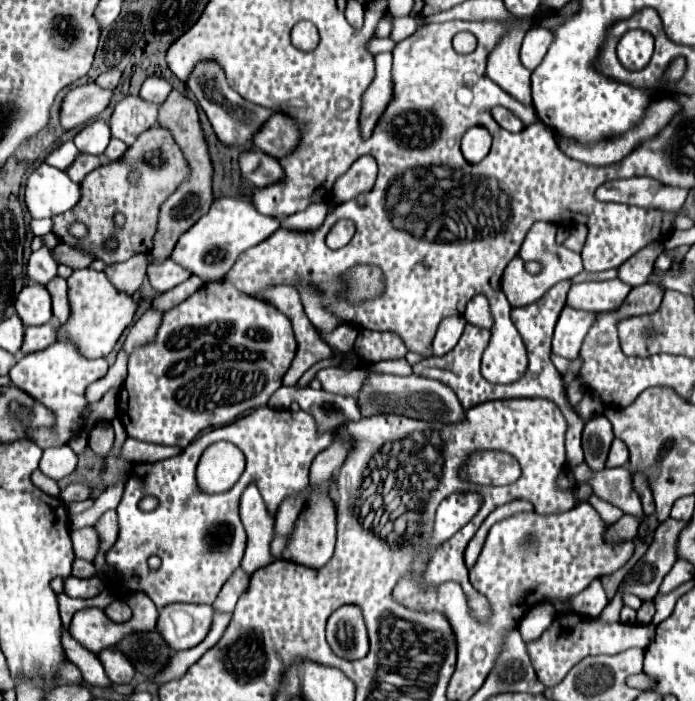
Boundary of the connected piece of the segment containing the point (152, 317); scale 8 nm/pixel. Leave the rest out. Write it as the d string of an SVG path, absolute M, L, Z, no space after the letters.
M147 310L147 312L131 326L129 336L127 336L125 344L123 344L127 354L131 354L137 346L143 346L143 344L155 340L155 332L157 332L157 328L159 328L159 324L161 324L161 316L163 316L163 314L157 312L157 310Z

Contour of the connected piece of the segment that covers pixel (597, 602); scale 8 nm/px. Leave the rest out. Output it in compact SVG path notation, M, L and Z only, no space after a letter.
M597 578L583 592L575 594L569 600L569 608L577 614L601 614L605 604L607 604L607 596L601 586L601 580Z

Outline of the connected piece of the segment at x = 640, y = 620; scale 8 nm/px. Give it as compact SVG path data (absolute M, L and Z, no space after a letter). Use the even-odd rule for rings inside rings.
M651 600L643 602L643 606L637 610L637 624L649 624L655 614L655 604Z

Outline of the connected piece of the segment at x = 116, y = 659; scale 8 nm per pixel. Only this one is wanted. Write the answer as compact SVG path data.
M117 648L101 650L97 654L97 658L101 660L101 664L103 664L103 668L105 668L105 672L107 672L107 676L111 678L113 684L129 684L131 678L135 676L133 664Z

